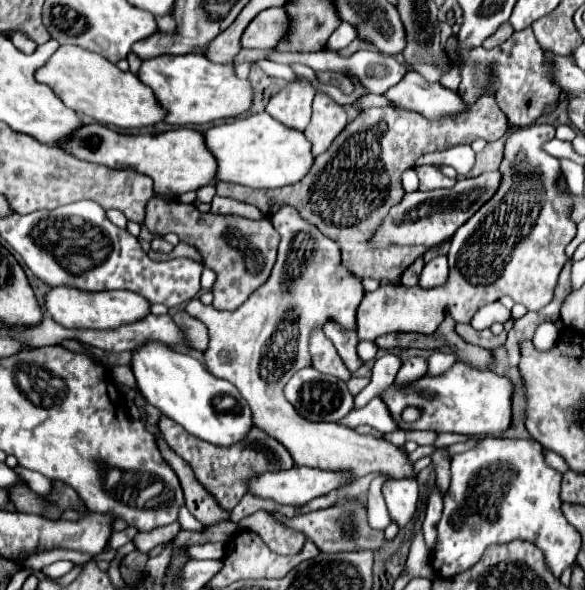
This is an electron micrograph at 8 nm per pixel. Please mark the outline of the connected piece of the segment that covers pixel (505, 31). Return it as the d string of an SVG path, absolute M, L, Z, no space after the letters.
M503 23L489 39L485 39L483 47L497 47L497 45L501 45L505 39L509 39L511 35L513 35L513 27L511 27L509 23Z

